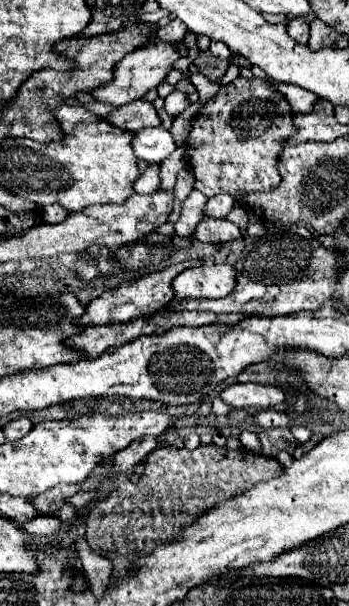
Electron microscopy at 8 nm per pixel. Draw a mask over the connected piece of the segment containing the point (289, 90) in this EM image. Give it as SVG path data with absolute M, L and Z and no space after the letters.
M277 85L277 89L287 97L295 113L311 113L315 103L319 101L315 93L307 93L307 89L299 89L297 85Z

